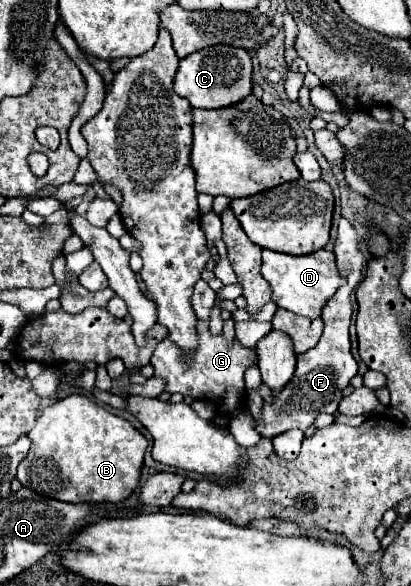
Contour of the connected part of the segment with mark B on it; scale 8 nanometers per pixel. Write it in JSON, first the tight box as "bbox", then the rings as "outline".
{"bbox":[17,394,147,502],"outline":[[[71,394],[47,406],[29,430],[31,450],[17,468],[17,480],[63,502],[121,502],[137,486],[147,438],[125,418],[107,412],[85,394]]]}

